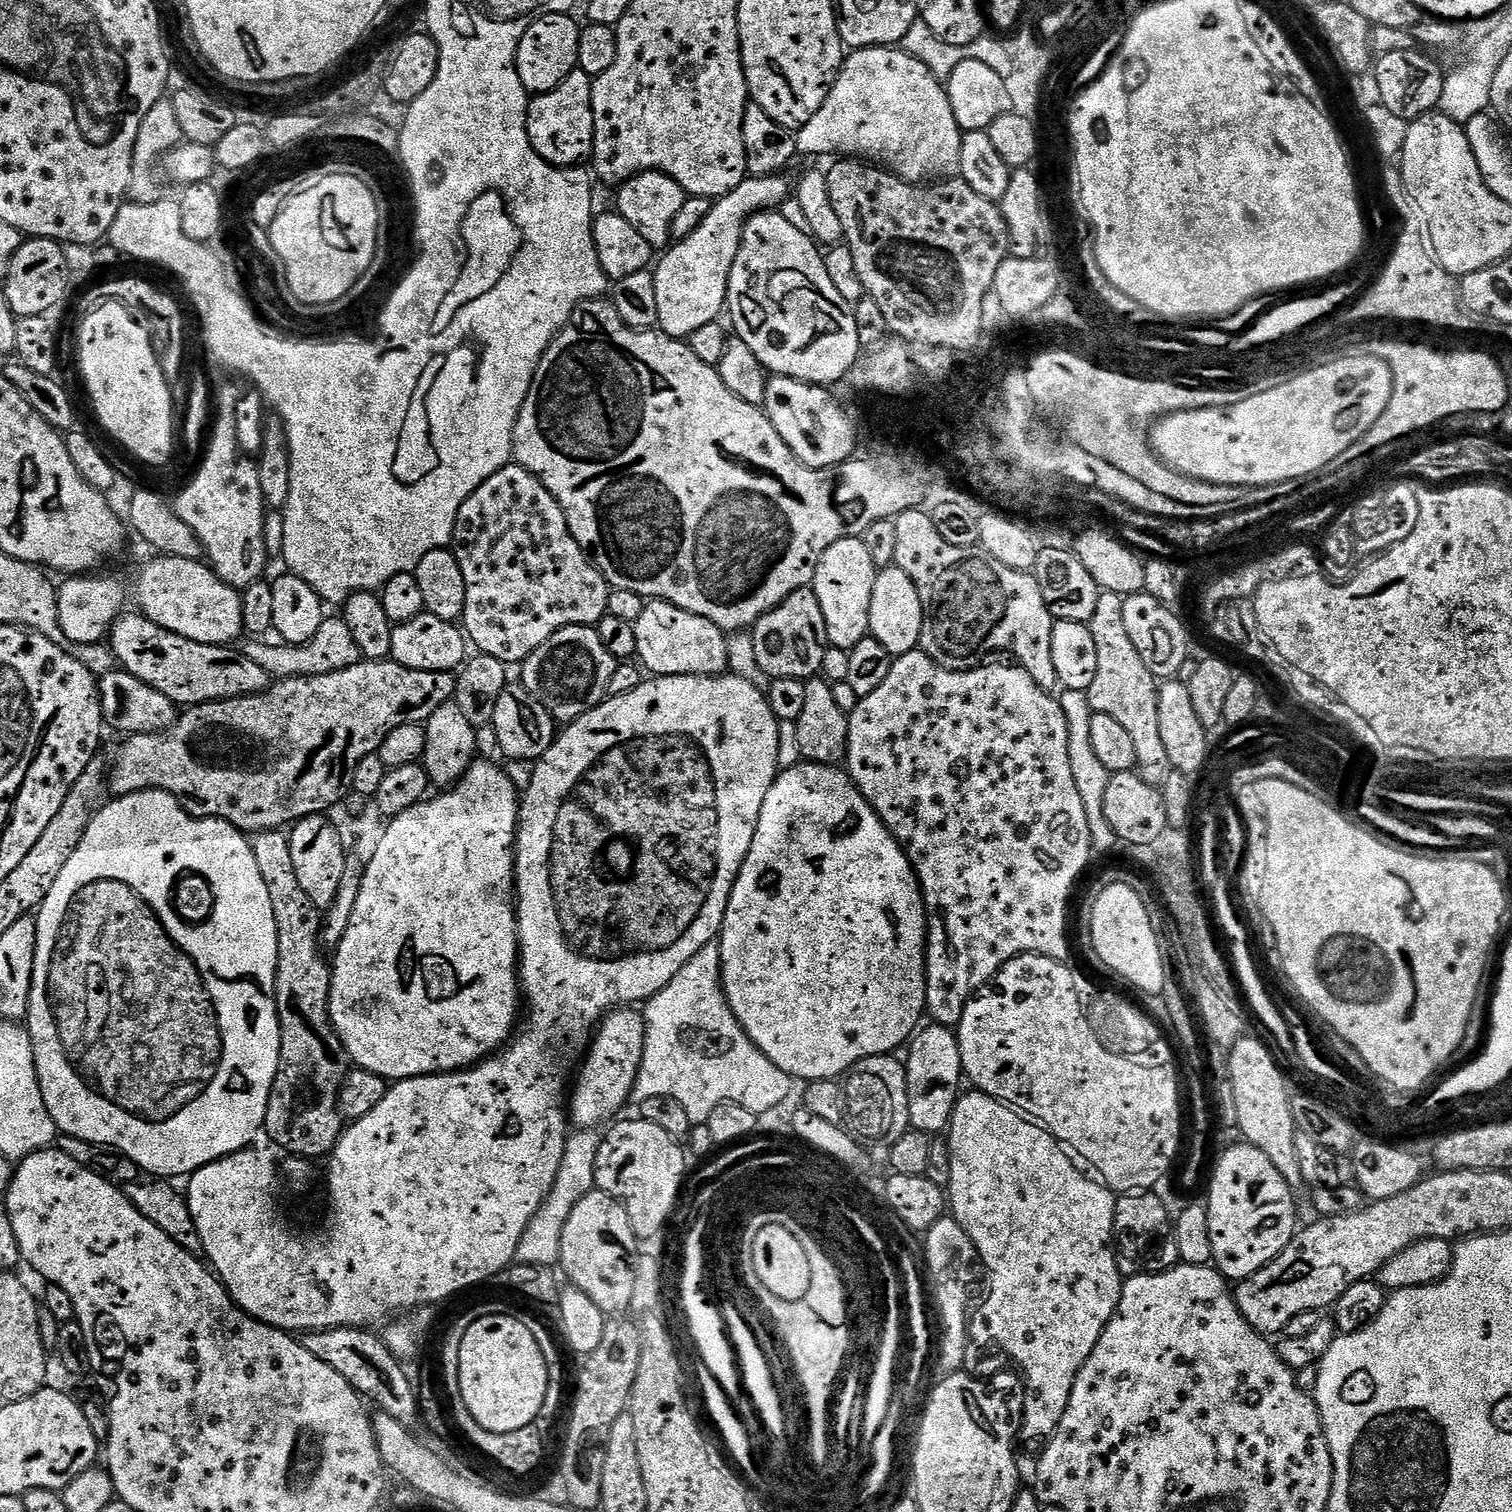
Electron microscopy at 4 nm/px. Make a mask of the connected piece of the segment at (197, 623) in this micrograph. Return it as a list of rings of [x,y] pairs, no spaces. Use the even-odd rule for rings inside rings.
[[[163,554],[155,558],[157,560],[150,561],[136,580],[136,596],[140,599],[143,615],[158,622],[158,626],[194,642],[231,645],[236,642],[232,640],[241,639],[244,619],[241,593],[237,589],[219,580],[211,567],[200,560]]]

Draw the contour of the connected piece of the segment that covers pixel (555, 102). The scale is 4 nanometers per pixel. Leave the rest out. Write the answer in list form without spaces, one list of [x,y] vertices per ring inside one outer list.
[[[579,70],[572,72],[554,90],[531,97],[528,105],[528,133],[532,149],[546,161],[565,170],[589,159],[594,146],[593,77]]]

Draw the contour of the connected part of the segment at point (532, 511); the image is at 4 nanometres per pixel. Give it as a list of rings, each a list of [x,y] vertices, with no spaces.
[[[507,464],[462,502],[451,547],[458,566],[462,566],[462,578],[466,578],[462,628],[477,653],[498,658],[509,666],[520,666],[558,630],[579,624],[595,626],[608,615],[608,581],[570,534],[562,506],[544,483],[521,464]]]

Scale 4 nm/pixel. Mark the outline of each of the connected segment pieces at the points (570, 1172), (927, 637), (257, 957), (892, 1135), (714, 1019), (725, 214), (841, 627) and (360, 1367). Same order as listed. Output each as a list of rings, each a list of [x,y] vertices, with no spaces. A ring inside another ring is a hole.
[[[580,1130],[569,1135],[566,1154],[562,1154],[562,1166],[558,1166],[554,1186],[520,1239],[516,1251],[519,1263],[552,1266],[559,1261],[562,1230],[570,1218],[570,1210],[574,1210],[574,1206],[578,1206],[578,1202],[582,1202],[582,1198],[586,1198],[586,1194],[596,1188],[596,1163],[601,1139],[601,1133],[596,1130]]]
[[[913,506],[909,512],[895,517],[898,530],[895,567],[910,574],[914,586],[918,586],[918,598],[922,598],[924,625],[918,645],[919,651],[925,652],[935,664],[951,672],[968,672],[971,668],[979,668],[991,657],[988,656],[991,652],[1013,652],[1016,655],[1015,663],[1026,669],[1030,678],[1038,682],[1038,686],[1055,689],[1058,681],[1054,668],[1052,639],[1056,621],[1046,606],[1046,598],[1042,598],[1042,590],[1035,575],[1032,572],[1010,570],[1010,566],[1002,566],[998,558],[990,558],[988,552],[975,547],[950,545],[938,534],[929,513],[924,510],[919,512],[920,510]]]
[[[152,788],[149,792],[135,792],[129,796],[109,799],[109,804],[92,817],[88,823],[82,842],[78,842],[78,850],[70,854],[70,862],[62,866],[62,874],[58,874],[58,882],[54,882],[50,894],[46,894],[43,904],[35,913],[38,942],[34,958],[34,982],[30,990],[30,1006],[26,1017],[26,1027],[34,1046],[34,1062],[38,1070],[38,1082],[42,1086],[42,1098],[46,1102],[46,1110],[50,1118],[54,1118],[57,1129],[63,1135],[82,1138],[91,1144],[103,1144],[115,1150],[121,1156],[129,1156],[138,1165],[141,1173],[152,1178],[174,1178],[172,1176],[191,1177],[193,1172],[210,1162],[220,1160],[243,1148],[249,1147],[256,1135],[261,1135],[266,1110],[270,1102],[270,1094],[274,1086],[274,1078],[280,1065],[280,1015],[276,1009],[276,971],[278,970],[278,926],[274,918],[274,902],[270,902],[270,890],[266,890],[266,878],[262,878],[262,870],[258,870],[258,862],[254,858],[254,850],[249,837],[240,829],[225,820],[197,820],[184,811],[181,801],[169,792]]]
[[[895,1055],[871,1056],[862,1062],[858,1062],[847,1073],[844,1093],[848,1099],[848,1118],[850,1128],[861,1141],[873,1140],[876,1144],[891,1146],[902,1138],[902,1134],[909,1131],[908,1112],[907,1112],[907,1078],[905,1076],[905,1065],[899,1060],[896,1061]]]
[[[719,943],[702,946],[702,950],[698,950],[698,954],[694,954],[694,958],[690,958],[690,962],[678,970],[676,977],[658,994],[649,998],[642,1008],[644,1049],[631,1099],[641,1102],[663,1096],[674,1098],[685,1107],[686,1114],[696,1126],[707,1125],[710,1114],[721,1102],[734,1102],[738,1106],[746,1106],[746,1110],[763,1114],[785,1103],[794,1087],[792,1077],[778,1070],[778,1066],[774,1066],[774,1062],[770,1062],[770,1058],[758,1050],[730,1010],[724,984],[720,981],[721,966]]]
[[[787,175],[748,176],[730,194],[713,203],[710,214],[686,239],[673,243],[654,268],[654,292],[658,297],[658,328],[666,336],[690,338],[694,330],[721,319],[728,303],[728,283],[740,243],[744,241],[744,227],[751,216],[779,209],[790,196]]]
[[[846,538],[834,542],[818,562],[814,591],[826,618],[826,634],[833,648],[850,650],[869,635],[870,598],[876,581],[877,566],[870,558],[863,539]]]
[[[352,1327],[327,1328],[325,1331],[307,1332],[301,1343],[310,1354],[326,1362],[342,1374],[360,1395],[366,1397],[379,1411],[390,1414],[398,1422],[409,1426],[419,1421],[419,1397],[415,1385],[409,1380],[401,1359],[373,1331]]]

